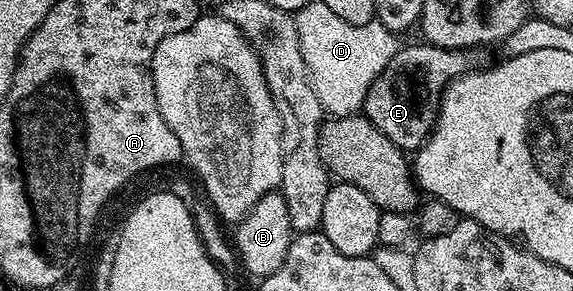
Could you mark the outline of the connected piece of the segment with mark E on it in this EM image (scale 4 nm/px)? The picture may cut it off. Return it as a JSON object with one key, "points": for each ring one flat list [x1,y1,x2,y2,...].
{"points":[[418,42,408,48,400,47,393,54,389,66,373,82,365,98,362,111,369,122,389,138,397,147,414,154,423,147,439,118,439,102,447,85,459,76,484,68,490,68,493,59,486,47,439,48,435,44]]}

